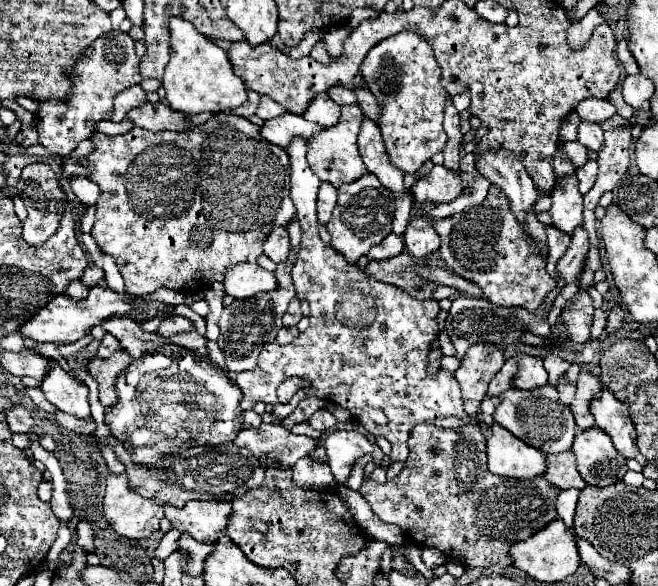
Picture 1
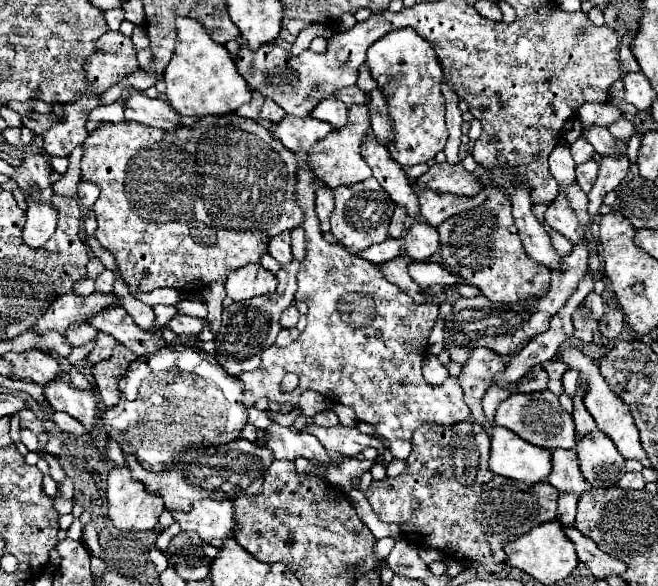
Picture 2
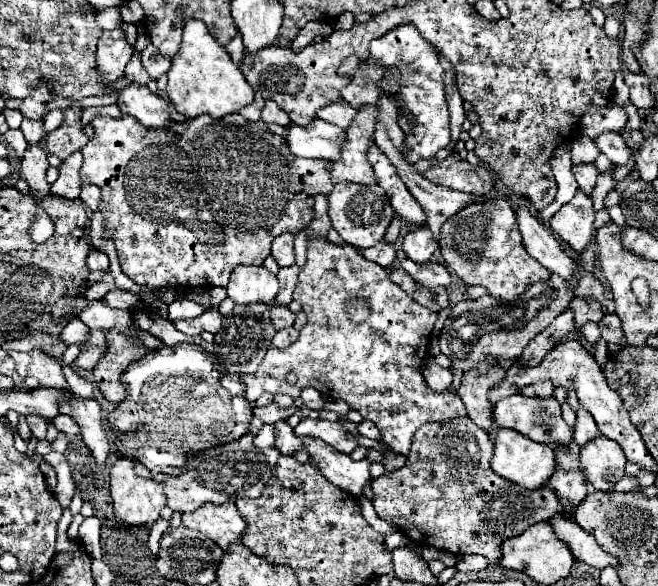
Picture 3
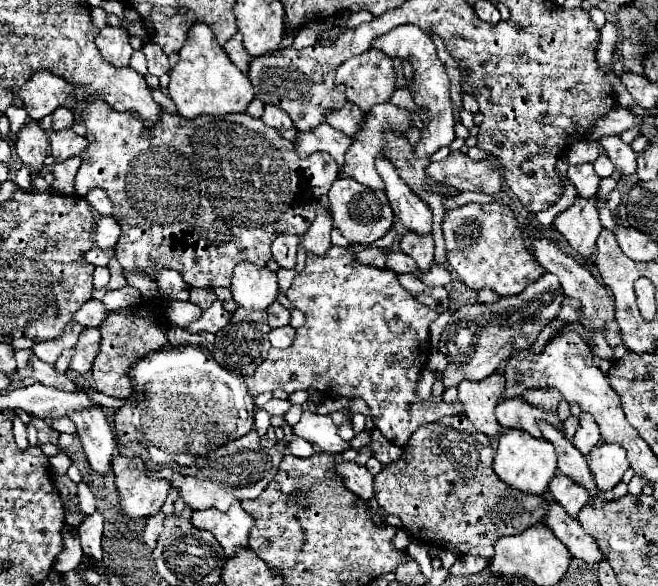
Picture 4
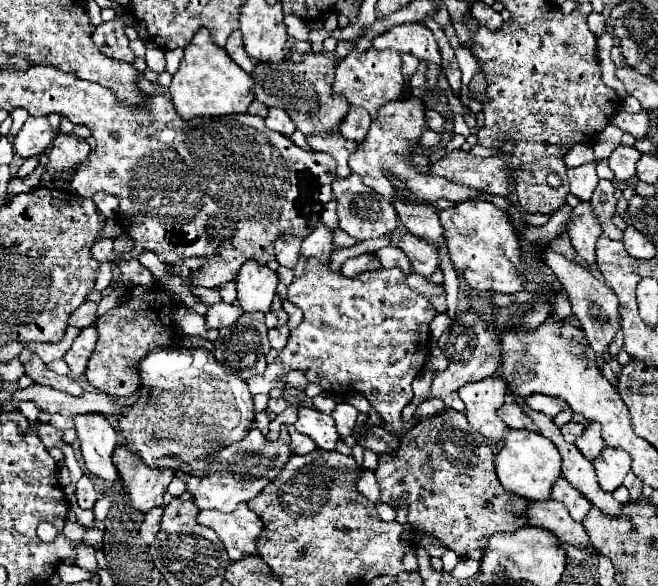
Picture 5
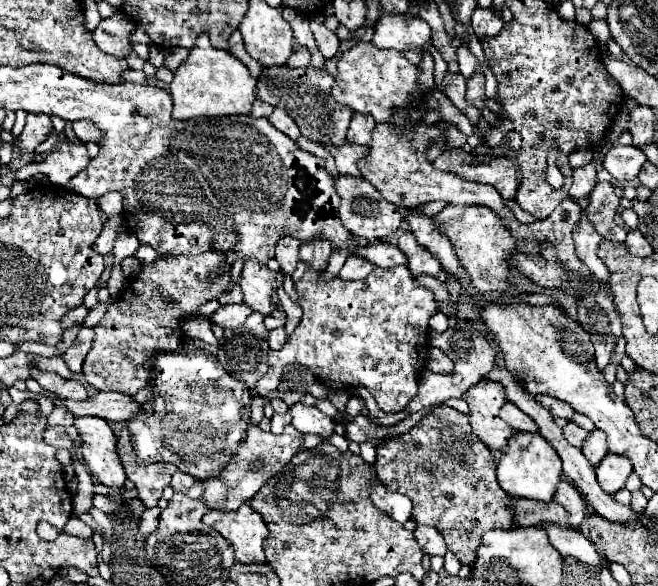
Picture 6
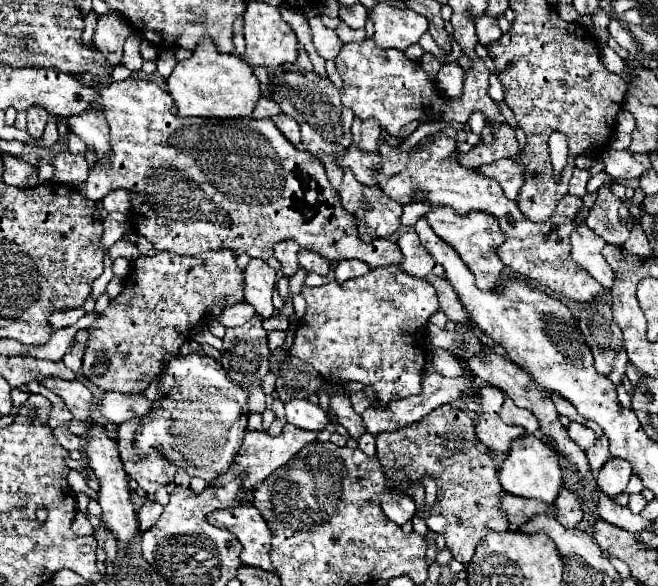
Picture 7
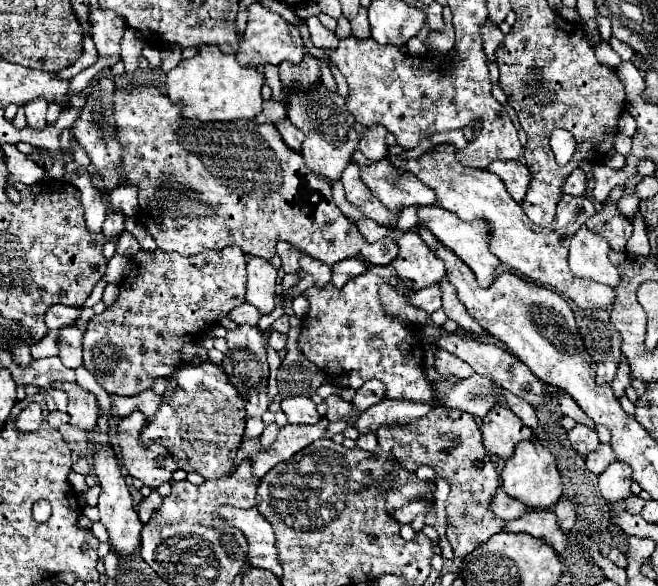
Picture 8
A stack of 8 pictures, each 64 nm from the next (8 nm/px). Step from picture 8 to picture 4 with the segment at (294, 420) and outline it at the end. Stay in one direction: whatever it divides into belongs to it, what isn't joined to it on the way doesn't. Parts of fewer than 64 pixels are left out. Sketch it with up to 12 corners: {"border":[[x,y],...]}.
{"border":[[306,410],[292,426],[314,450],[338,454],[348,444],[330,416]]}

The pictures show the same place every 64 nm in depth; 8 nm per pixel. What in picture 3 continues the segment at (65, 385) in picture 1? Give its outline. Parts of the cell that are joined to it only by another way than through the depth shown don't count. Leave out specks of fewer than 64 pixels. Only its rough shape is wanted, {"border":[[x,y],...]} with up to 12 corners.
{"border":[[68,398],[60,410],[80,426],[102,468],[112,454],[100,404]]}

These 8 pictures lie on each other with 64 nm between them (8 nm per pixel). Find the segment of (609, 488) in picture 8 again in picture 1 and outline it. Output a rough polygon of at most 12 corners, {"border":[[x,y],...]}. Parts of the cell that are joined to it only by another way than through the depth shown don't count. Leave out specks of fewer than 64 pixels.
{"border":[[600,428],[574,440],[580,476],[590,486],[616,484],[628,470]]}

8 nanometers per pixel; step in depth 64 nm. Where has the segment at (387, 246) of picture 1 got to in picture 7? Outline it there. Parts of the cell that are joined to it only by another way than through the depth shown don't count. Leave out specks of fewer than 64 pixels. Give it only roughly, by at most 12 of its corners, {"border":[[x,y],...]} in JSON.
{"border":[[342,260],[336,264],[336,282],[364,276],[370,266],[362,260]]}

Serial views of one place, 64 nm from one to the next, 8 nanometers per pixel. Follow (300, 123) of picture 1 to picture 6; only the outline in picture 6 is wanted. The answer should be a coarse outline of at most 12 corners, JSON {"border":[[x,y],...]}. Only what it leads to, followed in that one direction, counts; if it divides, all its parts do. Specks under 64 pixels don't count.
{"border":[[346,142],[326,146],[340,174],[360,176],[358,162],[368,148]]}

